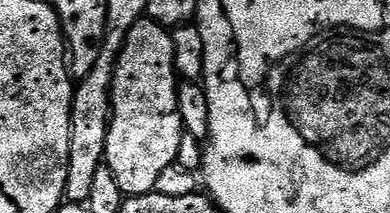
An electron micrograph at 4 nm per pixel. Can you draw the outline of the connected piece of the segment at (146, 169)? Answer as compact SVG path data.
M144 17L129 33L115 67L111 90L111 128L105 166L113 169L124 196L150 195L159 178L176 166L185 128L179 112L174 41L168 28Z

